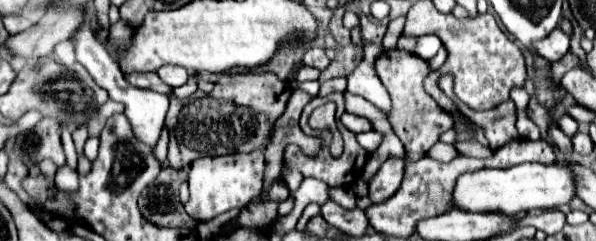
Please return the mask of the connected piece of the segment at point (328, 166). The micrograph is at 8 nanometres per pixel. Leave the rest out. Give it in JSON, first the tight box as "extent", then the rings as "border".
{"extent":[284,125,368,187],"border":[[[340,125],[340,133],[344,133],[344,153],[340,157],[330,157],[328,147],[320,147],[316,155],[304,155],[300,147],[288,145],[284,151],[286,165],[298,169],[304,177],[313,177],[330,187],[350,187],[356,177],[362,175],[364,163],[368,159],[368,151],[360,147],[356,135]]]}

